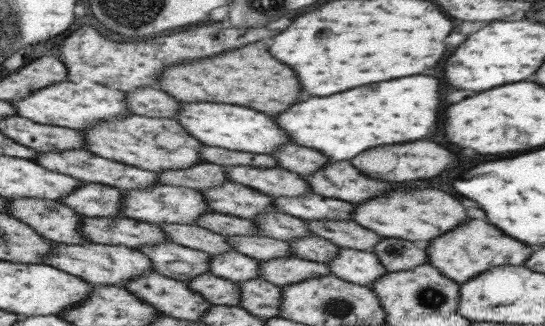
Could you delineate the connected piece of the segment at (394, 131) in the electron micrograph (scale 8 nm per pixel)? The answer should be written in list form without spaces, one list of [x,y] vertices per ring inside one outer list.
[[[410,75],[372,87],[356,87],[328,97],[310,97],[272,117],[296,145],[316,149],[334,161],[352,159],[376,145],[406,143],[430,137],[438,131],[444,85],[436,77]]]

